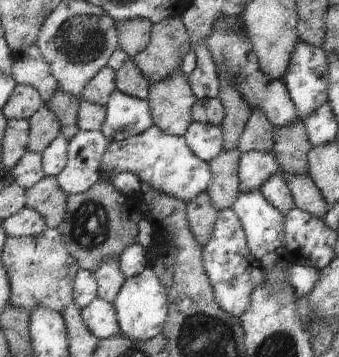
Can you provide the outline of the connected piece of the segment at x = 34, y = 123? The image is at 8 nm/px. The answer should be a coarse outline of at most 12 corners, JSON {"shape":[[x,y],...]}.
{"shape":[[46,105],[28,119],[28,152],[41,154],[61,133]]}

